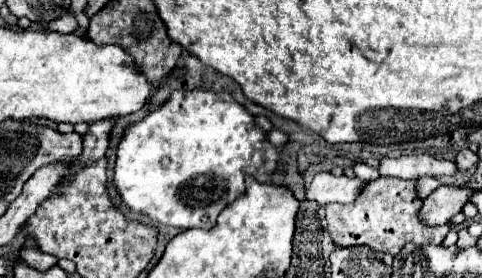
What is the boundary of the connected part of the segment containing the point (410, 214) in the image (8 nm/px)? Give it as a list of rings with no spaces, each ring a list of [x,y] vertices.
[[[380,176],[364,186],[356,202],[326,206],[328,232],[336,246],[368,246],[392,256],[396,256],[408,242],[414,242],[416,246],[442,244],[450,226],[422,226],[422,222],[418,220],[420,206],[422,200],[416,194],[416,180]]]

